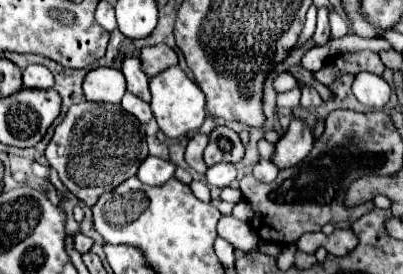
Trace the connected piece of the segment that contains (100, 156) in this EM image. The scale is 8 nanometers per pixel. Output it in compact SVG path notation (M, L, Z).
M88 100L70 106L66 118L56 126L54 136L46 146L50 168L58 172L64 186L88 208L96 204L102 192L110 192L124 180L132 178L146 156L146 134L134 116L130 116L120 104Z

